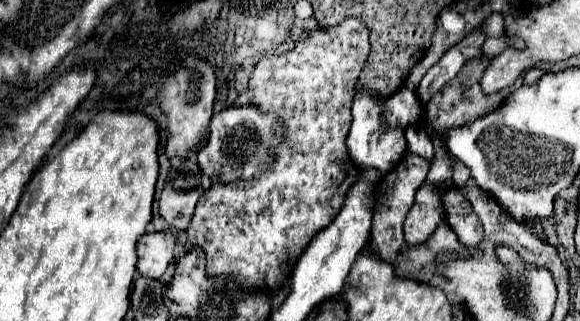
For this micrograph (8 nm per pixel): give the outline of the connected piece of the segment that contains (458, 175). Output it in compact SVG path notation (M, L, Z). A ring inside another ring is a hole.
M453 157L453 177L452 180L456 186L461 186L467 182L467 180L471 177L470 170L467 166L464 165L461 161Z

